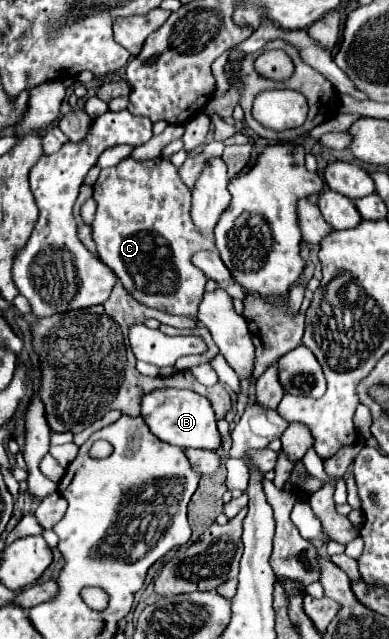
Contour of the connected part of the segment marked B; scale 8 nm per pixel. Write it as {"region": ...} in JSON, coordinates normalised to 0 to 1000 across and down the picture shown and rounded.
{"region":[[[404,609],[368,621],[362,649],[383,665],[388,678],[404,681],[414,690],[434,696],[455,696],[470,703],[563,703],[568,700],[568,678],[558,671],[553,643],[532,621],[501,612],[470,609]]]}

